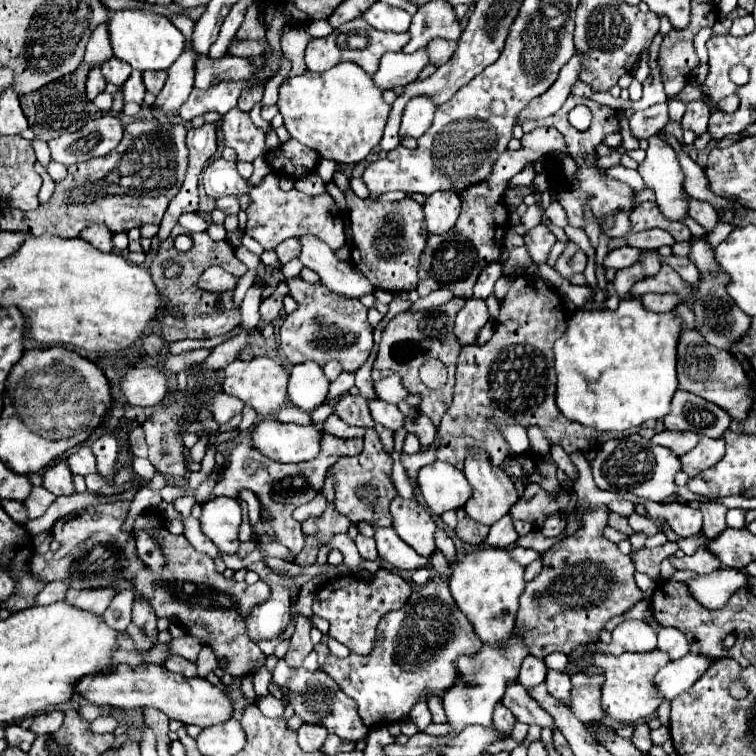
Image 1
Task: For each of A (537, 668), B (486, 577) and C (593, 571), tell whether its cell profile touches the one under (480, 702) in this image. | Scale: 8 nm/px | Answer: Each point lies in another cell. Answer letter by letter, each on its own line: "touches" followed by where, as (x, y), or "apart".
A: touches (520, 667)
B: touches (499, 641)
C: touches (524, 640)

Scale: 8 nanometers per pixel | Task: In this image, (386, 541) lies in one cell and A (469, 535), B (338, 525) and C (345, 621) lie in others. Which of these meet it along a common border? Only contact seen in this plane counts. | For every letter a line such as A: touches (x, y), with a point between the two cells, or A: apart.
A: apart
B: apart
C: touches (391, 567)

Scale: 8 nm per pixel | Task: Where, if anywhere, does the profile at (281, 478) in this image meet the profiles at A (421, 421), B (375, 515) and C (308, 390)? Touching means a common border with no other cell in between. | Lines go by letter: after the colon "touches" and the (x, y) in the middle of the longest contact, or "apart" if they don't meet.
A: apart
B: touches (350, 455)
C: apart

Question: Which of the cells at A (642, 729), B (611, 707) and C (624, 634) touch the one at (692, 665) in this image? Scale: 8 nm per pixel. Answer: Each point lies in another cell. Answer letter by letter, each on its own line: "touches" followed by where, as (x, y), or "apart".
A: apart
B: touches (655, 686)
C: apart

